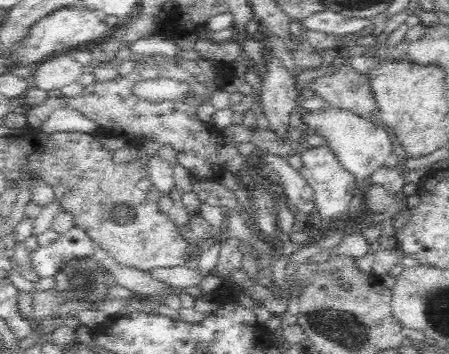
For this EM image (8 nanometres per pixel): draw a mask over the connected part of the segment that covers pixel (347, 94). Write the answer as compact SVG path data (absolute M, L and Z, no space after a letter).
M341 66L329 75L311 81L310 88L327 107L353 112L365 120L377 114L376 102L367 74Z

